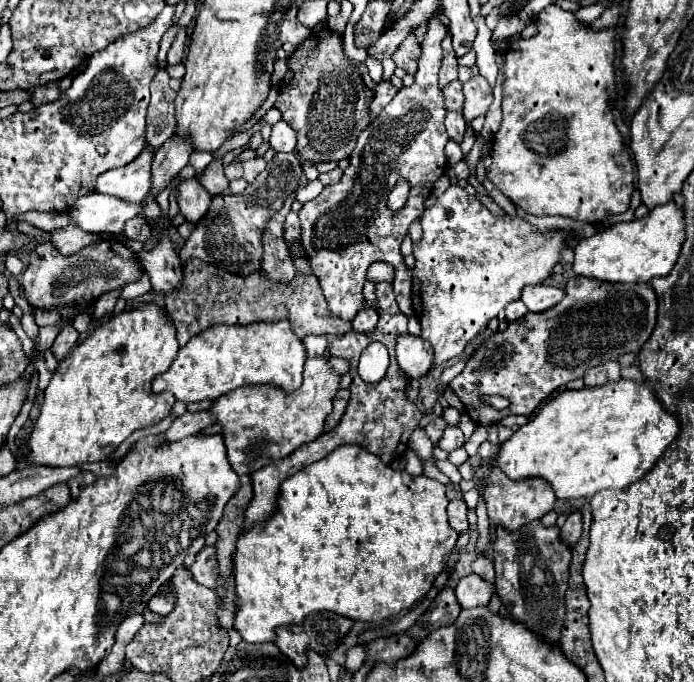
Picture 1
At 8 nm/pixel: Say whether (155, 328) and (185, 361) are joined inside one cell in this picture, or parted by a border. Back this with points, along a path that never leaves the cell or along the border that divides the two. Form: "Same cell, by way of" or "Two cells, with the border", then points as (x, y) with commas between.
Two cells, with the border (177, 401), (171, 392), (165, 391), (159, 394), (152, 392), (151, 385), (156, 376), (168, 371), (181, 347)

